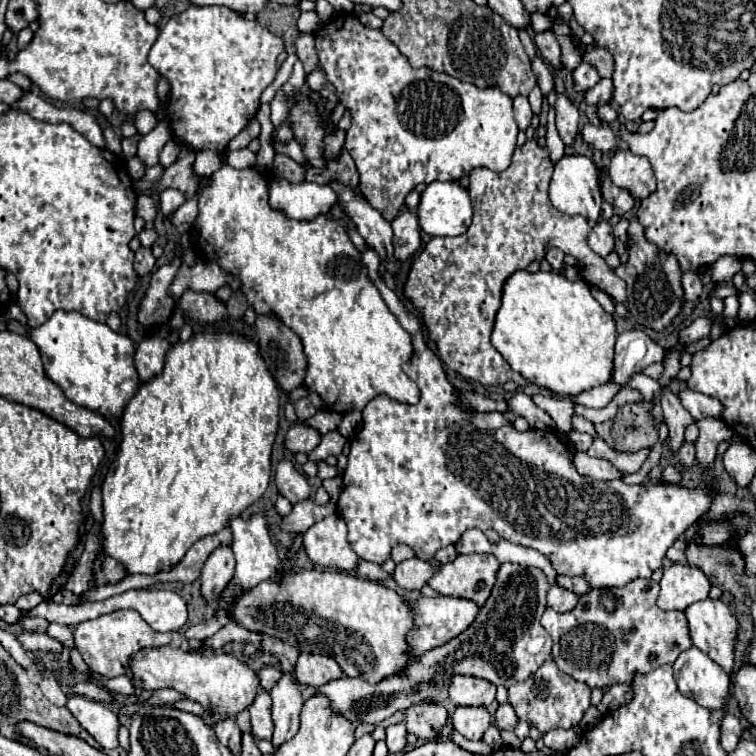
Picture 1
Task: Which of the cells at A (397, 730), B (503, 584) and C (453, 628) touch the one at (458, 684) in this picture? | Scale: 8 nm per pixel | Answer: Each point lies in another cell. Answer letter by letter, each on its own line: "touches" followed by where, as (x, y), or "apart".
A: apart
B: touches (470, 675)
C: apart

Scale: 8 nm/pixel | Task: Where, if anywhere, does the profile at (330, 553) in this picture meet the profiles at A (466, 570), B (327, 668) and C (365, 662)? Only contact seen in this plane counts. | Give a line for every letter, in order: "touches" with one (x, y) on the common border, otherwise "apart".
A: apart
B: apart
C: touches (333, 568)

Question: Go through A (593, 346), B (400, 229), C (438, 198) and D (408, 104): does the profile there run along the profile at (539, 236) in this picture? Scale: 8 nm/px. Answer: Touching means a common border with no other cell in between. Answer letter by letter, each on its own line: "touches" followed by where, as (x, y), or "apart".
A: touches (493, 323)
B: touches (420, 249)
C: touches (469, 224)
D: touches (493, 170)

